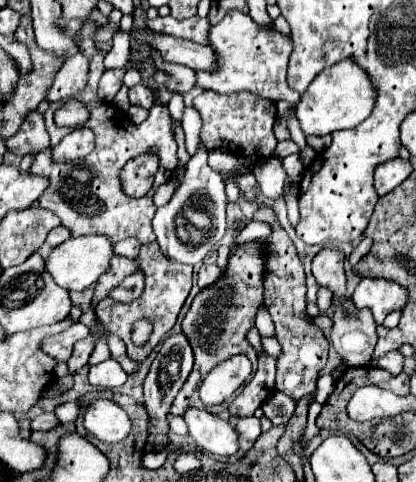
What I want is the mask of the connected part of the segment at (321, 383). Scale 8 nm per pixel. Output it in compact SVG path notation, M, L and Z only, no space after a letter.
M321 375L317 381L317 401L327 401L327 397L333 393L335 379L331 375Z

